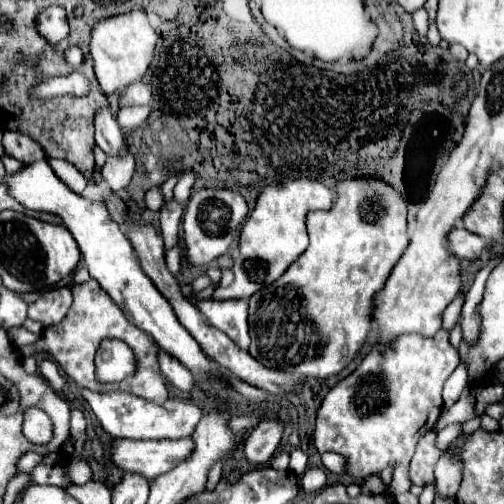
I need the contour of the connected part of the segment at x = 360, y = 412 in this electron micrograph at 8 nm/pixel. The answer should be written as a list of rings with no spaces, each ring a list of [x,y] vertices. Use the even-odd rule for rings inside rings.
[[[443,329],[431,339],[421,335],[401,335],[391,347],[373,347],[357,369],[333,385],[325,395],[317,411],[317,427],[313,435],[317,451],[333,451],[347,457],[349,473],[355,481],[395,463],[393,491],[409,491],[409,461],[417,441],[427,431],[435,429],[443,409],[443,385],[457,365],[459,353],[451,347],[449,333]]]

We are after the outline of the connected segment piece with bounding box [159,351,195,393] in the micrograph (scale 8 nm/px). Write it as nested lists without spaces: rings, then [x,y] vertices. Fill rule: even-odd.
[[[165,351],[159,353],[159,365],[161,365],[161,373],[165,375],[165,379],[171,385],[175,385],[183,393],[191,393],[191,389],[195,385],[195,379],[193,379],[191,371],[187,371],[187,367],[183,367],[177,359],[173,359]]]

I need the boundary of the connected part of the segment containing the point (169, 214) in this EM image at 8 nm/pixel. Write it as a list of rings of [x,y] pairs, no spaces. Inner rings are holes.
[[[169,199],[163,203],[159,211],[159,221],[161,221],[161,235],[165,241],[165,249],[171,249],[173,245],[179,243],[179,223],[183,215],[183,205],[175,199]]]

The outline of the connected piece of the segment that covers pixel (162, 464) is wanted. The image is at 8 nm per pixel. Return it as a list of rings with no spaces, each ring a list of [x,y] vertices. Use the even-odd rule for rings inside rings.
[[[193,437],[183,439],[119,439],[113,447],[113,463],[123,471],[155,479],[191,457]]]

